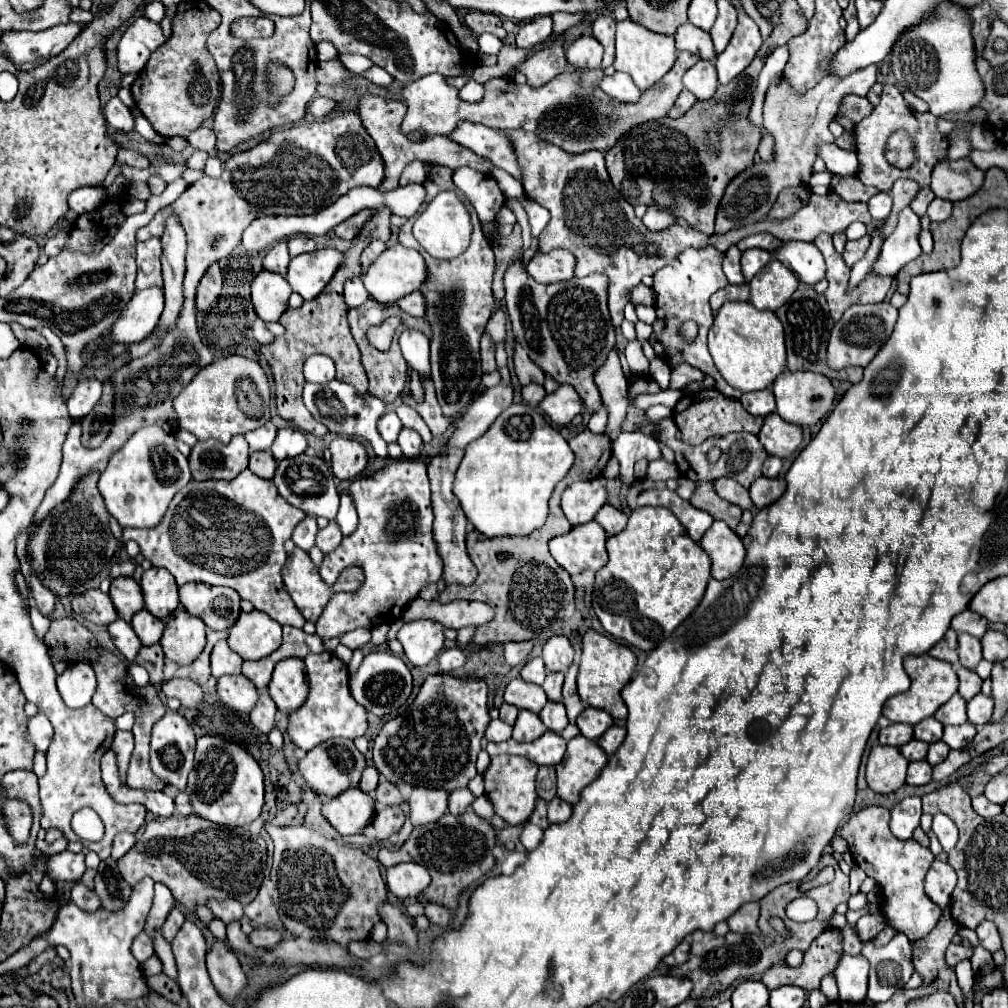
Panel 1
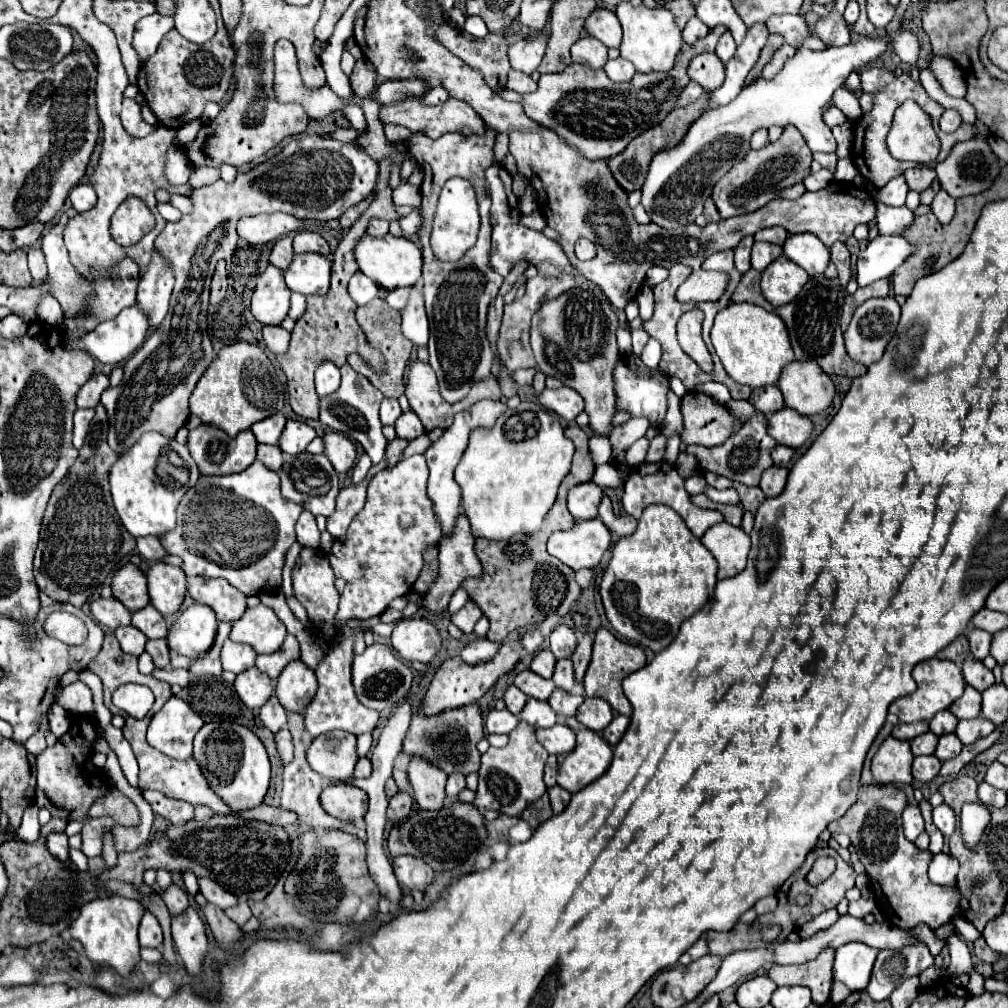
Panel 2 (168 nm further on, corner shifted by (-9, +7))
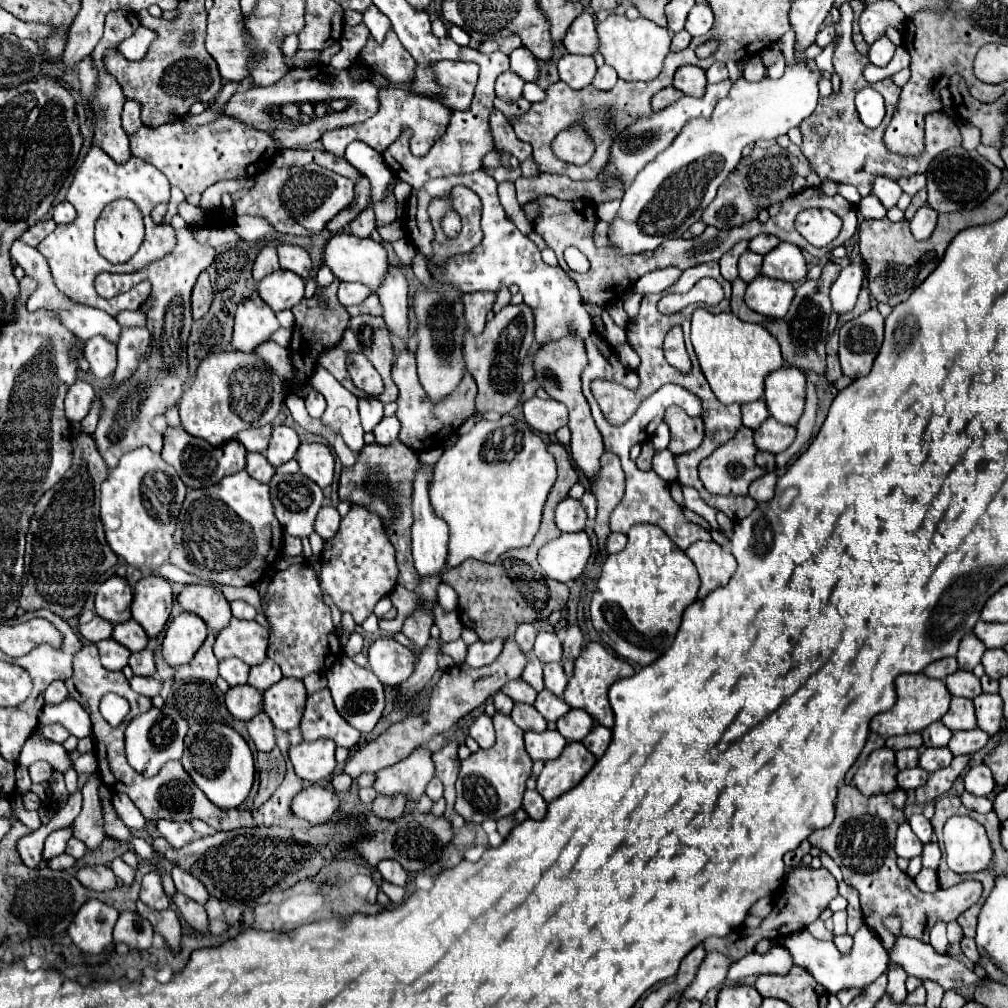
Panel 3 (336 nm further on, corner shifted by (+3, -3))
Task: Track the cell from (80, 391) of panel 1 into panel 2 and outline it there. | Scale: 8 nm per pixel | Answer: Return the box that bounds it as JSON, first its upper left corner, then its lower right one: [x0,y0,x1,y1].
[76,374,110,408]

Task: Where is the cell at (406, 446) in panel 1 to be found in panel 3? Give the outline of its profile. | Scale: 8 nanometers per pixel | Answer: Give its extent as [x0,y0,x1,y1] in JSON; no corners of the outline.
[372,416,400,446]

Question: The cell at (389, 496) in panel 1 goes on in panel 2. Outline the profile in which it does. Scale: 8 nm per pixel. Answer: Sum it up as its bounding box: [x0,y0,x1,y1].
[328,454,442,628]

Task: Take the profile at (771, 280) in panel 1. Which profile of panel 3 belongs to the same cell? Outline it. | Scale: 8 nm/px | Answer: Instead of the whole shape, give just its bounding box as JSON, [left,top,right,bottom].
[746,276,794,318]

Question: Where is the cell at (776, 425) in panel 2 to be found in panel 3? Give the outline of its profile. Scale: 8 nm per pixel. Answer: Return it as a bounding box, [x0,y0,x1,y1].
[754,416,796,452]

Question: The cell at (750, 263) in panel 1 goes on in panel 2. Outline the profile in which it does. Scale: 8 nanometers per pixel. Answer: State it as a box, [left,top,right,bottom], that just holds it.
[752,242,782,272]

